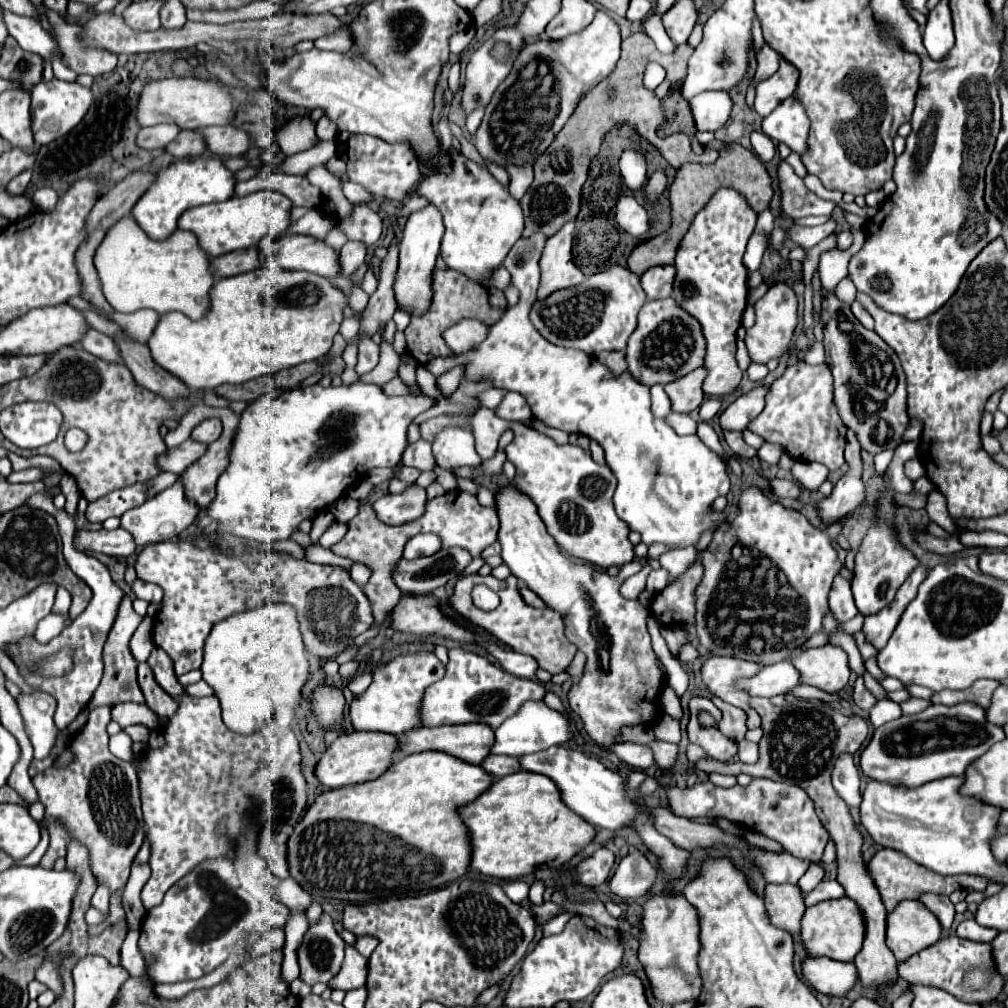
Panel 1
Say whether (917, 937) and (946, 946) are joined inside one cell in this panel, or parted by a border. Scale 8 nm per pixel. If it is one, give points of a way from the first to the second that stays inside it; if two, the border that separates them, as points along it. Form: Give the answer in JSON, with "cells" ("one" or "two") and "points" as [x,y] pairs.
{"cells":"two","points":[[897,965],[905,962],[914,954],[918,954],[924,948],[935,944],[945,934]]}

